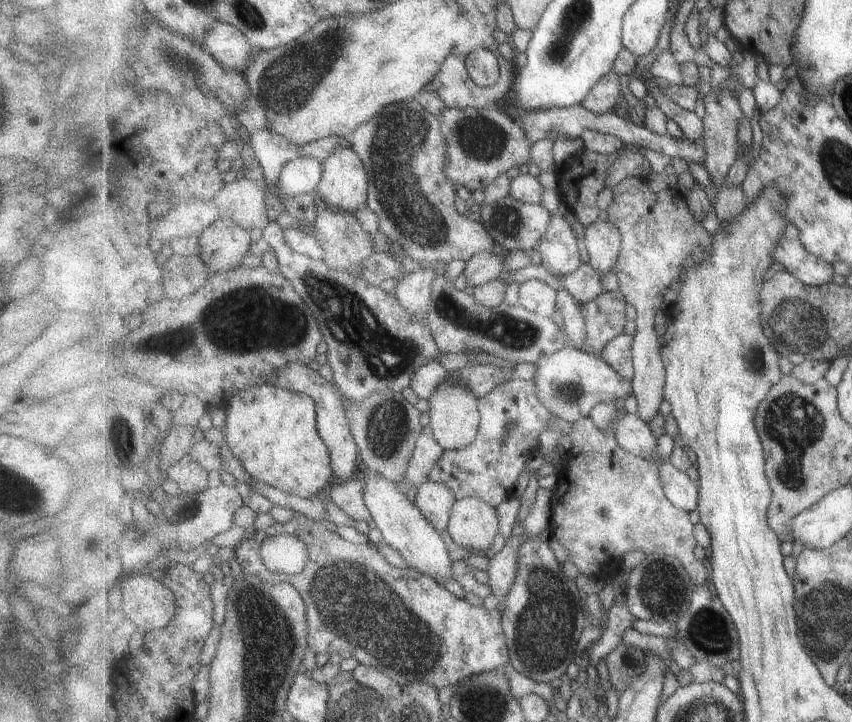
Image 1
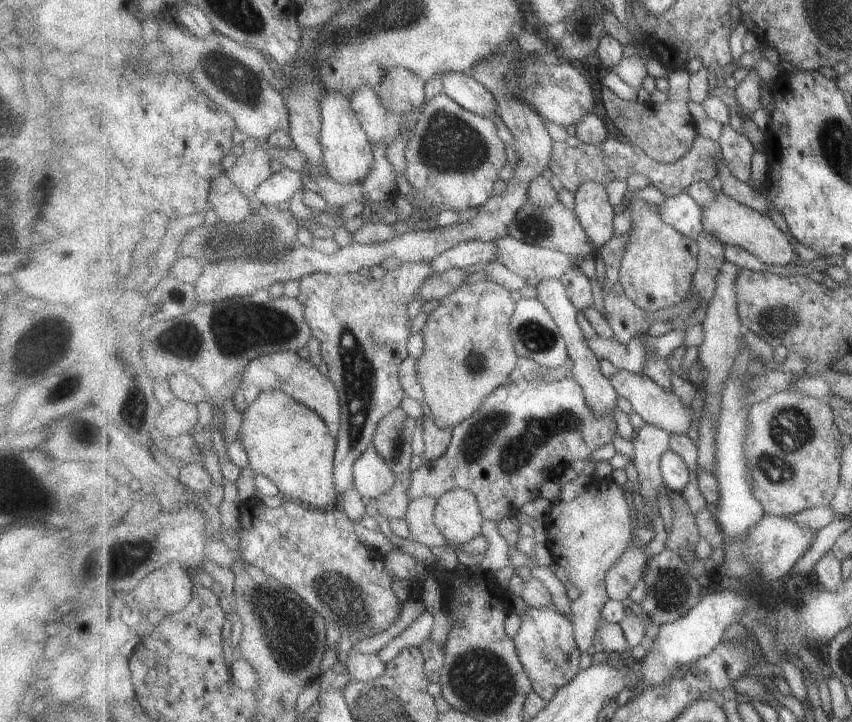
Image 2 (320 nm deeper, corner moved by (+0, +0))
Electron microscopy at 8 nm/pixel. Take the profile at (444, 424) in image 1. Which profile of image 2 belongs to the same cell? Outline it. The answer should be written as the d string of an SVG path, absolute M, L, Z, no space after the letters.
M485 278L461 285L455 292L440 299L436 308L428 314L426 323L419 330L424 349L416 367L424 389L424 401L430 406L431 415L439 428L456 427L477 411L496 388L508 382L521 357L516 351L511 331L516 306L510 290Z

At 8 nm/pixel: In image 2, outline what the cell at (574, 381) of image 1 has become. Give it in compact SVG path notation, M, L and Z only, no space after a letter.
M618 369L610 379L619 396L630 402L631 406L633 406L633 411L642 417L645 423L658 426L671 434L685 434L691 428L691 424L693 424L692 404L685 406L673 391L664 389L660 384L657 384L657 381L651 380L644 372L634 373Z

